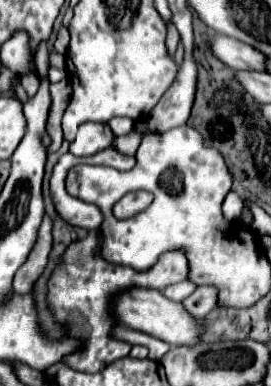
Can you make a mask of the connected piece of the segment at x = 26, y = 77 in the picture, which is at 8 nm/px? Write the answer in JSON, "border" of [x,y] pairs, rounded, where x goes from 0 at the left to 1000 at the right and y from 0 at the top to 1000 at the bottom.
{"border":[[[129,184],[85,189],[77,194],[77,215],[85,215],[85,225],[92,225],[92,236],[100,236],[107,251],[122,251],[137,241],[137,231],[144,231],[144,205],[137,205],[137,189]]]}

